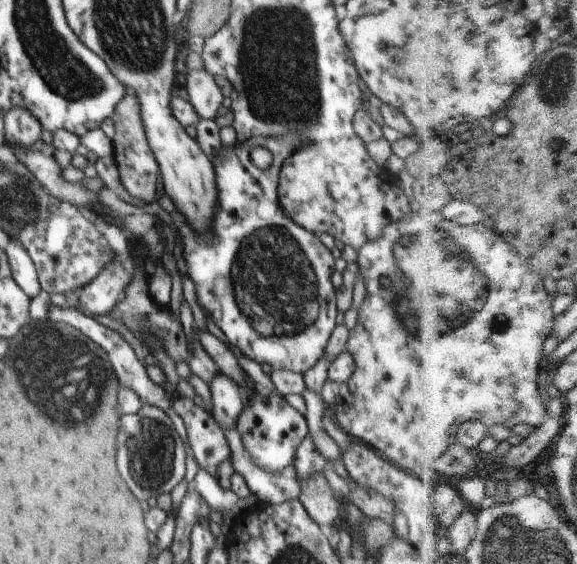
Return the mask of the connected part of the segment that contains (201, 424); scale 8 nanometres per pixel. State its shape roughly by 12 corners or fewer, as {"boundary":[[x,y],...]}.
{"boundary":[[185,397],[171,403],[201,469],[216,476],[230,445],[215,418]]}

